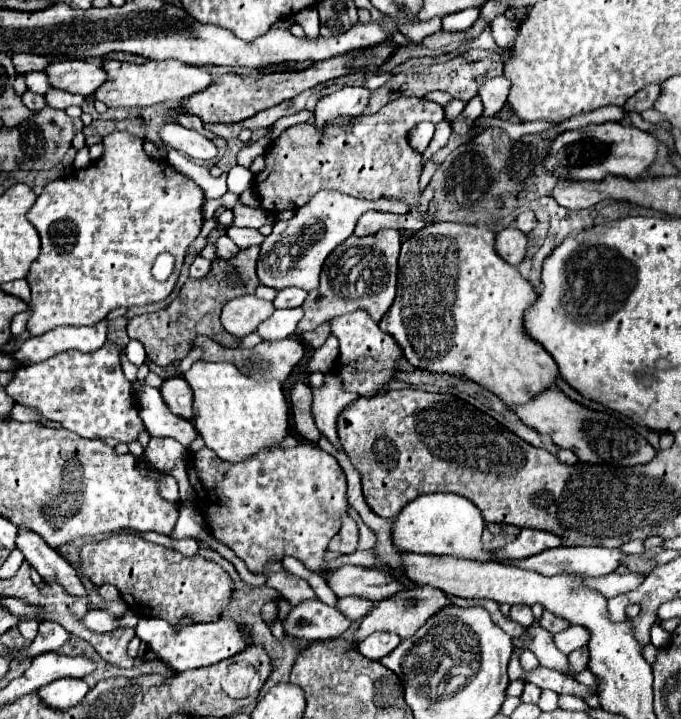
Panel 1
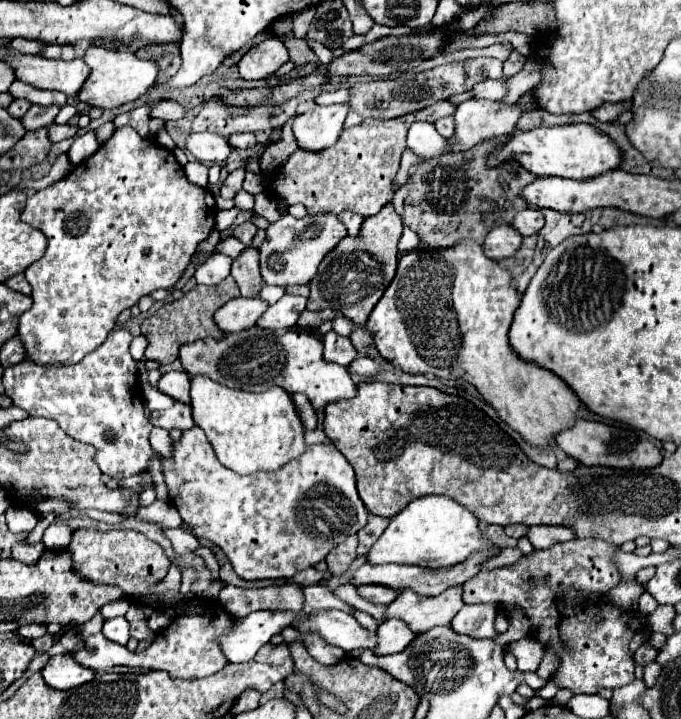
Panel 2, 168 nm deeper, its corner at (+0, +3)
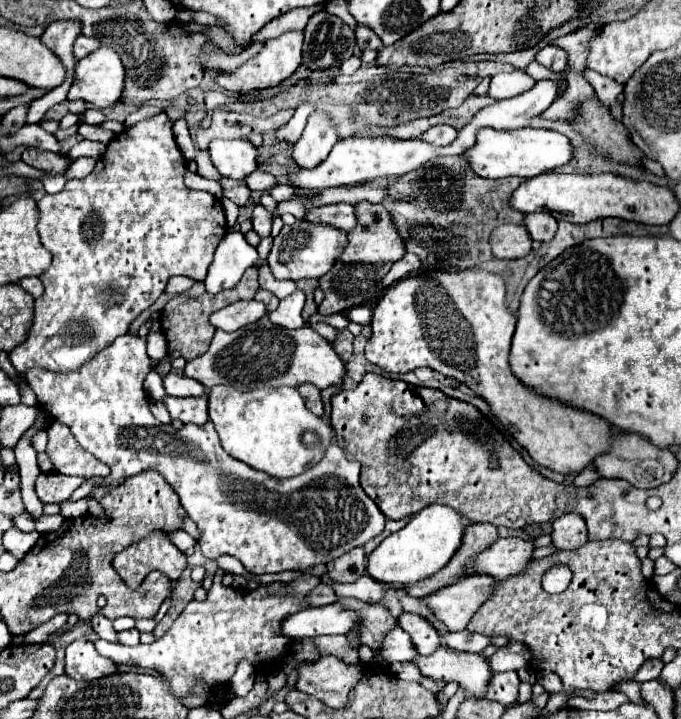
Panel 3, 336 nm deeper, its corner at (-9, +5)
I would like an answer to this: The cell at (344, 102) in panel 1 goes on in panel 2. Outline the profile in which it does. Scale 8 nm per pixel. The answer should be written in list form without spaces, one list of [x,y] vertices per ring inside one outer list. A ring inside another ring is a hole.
[[[349,104],[315,106],[311,112],[299,114],[293,122],[297,144],[305,150],[323,150],[337,142],[343,122],[347,118]]]

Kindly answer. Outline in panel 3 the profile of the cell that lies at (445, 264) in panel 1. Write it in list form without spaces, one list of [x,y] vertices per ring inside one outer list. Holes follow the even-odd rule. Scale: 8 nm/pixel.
[[[458,270],[458,272],[428,272],[416,278],[404,278],[390,286],[376,308],[372,310],[372,336],[364,348],[366,358],[378,364],[386,372],[410,372],[420,366],[438,370],[444,376],[456,378],[472,388],[490,406],[490,412],[498,422],[528,450],[532,460],[552,472],[564,476],[576,476],[588,468],[596,456],[610,452],[610,424],[594,414],[564,406],[556,400],[546,400],[540,394],[526,388],[508,366],[510,340],[516,328],[516,316],[506,306],[504,280],[498,274],[486,270]]]

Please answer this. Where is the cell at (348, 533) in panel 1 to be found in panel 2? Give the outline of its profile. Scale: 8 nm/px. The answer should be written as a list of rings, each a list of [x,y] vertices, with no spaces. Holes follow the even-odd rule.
[[[351,534],[345,542],[337,544],[329,554],[327,554],[327,564],[329,564],[329,572],[333,576],[341,576],[347,566],[353,562],[355,558],[355,550],[357,550],[357,534]]]

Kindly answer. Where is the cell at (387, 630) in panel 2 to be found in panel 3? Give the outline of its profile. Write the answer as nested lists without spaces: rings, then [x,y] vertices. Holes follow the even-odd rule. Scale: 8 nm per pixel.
[[[410,612],[400,614],[398,626],[404,628],[412,636],[414,646],[416,646],[418,654],[422,654],[422,656],[428,656],[442,646],[436,628],[426,618],[422,618],[418,614],[410,614]]]

